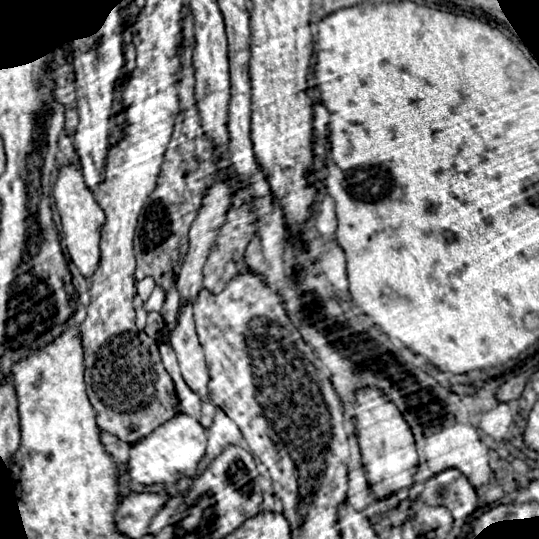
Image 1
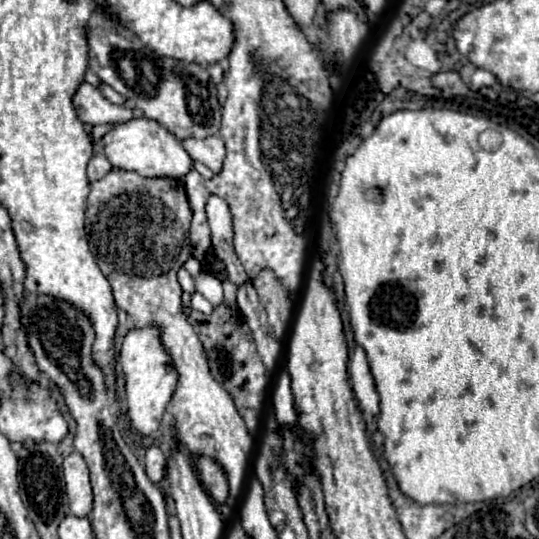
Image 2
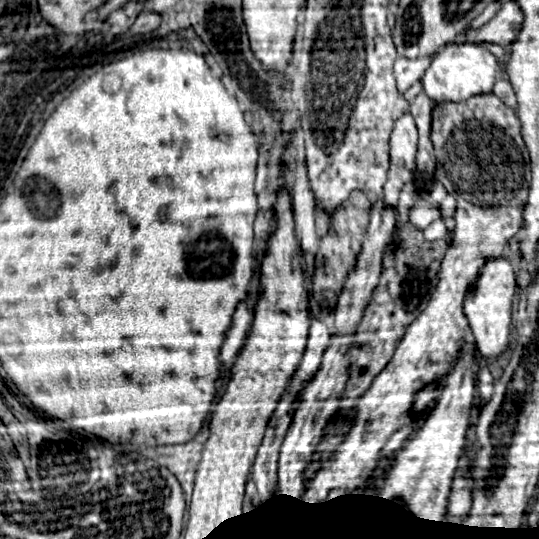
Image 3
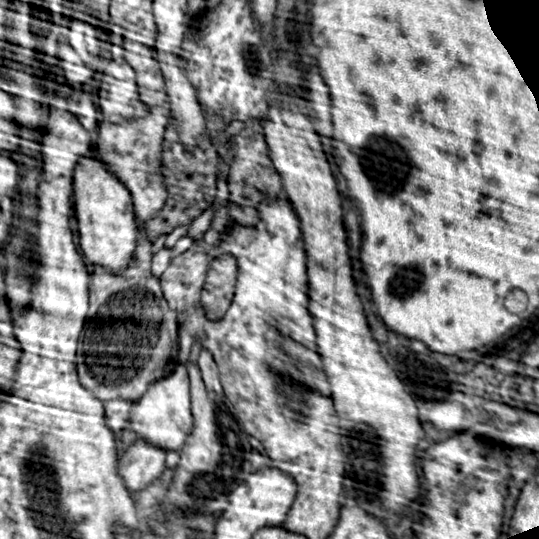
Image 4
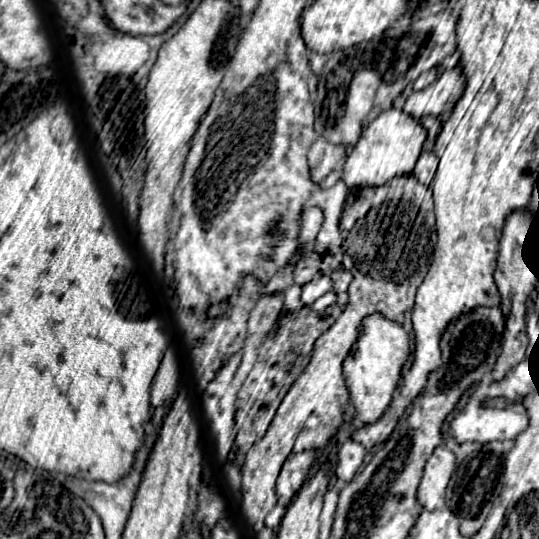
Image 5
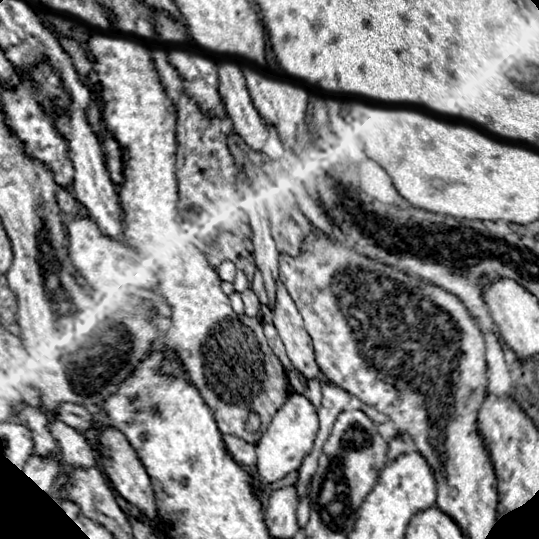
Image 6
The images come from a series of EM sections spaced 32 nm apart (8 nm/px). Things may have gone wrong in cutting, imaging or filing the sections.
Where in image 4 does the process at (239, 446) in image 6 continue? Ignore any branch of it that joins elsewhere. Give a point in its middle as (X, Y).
(117, 413)

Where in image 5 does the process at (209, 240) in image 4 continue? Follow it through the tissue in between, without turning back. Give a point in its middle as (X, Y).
(281, 282)

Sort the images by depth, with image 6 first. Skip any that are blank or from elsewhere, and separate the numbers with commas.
6, 1, 3, 2, 5, 4

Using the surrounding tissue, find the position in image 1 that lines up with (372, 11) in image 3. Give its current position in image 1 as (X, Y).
(285, 473)

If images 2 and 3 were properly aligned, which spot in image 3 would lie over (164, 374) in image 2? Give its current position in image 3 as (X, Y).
(472, 298)

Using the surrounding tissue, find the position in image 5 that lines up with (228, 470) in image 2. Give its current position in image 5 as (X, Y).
(279, 468)

